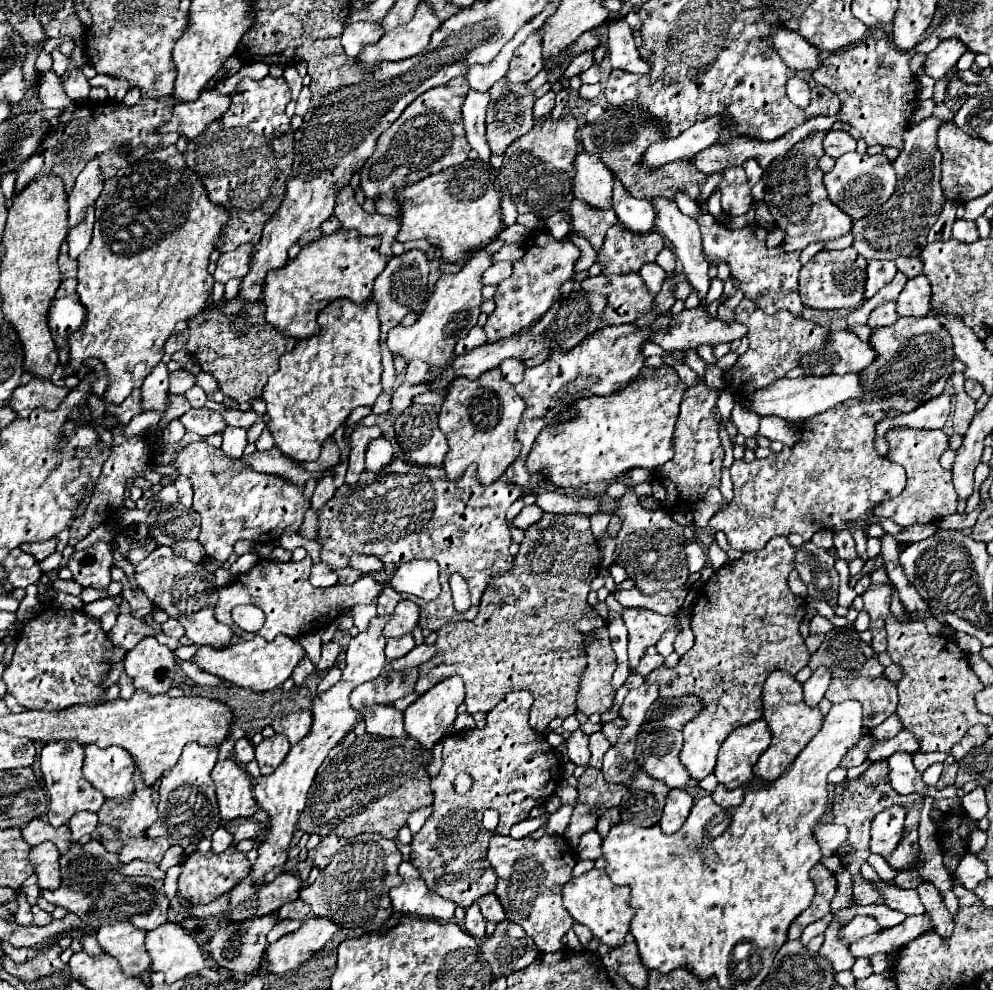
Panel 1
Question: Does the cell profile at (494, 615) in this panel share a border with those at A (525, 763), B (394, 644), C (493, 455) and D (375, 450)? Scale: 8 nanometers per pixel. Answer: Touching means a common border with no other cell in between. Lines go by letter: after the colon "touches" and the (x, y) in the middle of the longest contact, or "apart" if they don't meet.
A: touches (530, 707)
B: apart
C: apart
D: apart

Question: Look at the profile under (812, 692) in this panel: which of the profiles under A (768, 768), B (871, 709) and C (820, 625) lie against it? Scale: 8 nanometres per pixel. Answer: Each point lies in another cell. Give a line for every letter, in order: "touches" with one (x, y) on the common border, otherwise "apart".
A: touches (805, 700)
B: touches (827, 688)
C: apart

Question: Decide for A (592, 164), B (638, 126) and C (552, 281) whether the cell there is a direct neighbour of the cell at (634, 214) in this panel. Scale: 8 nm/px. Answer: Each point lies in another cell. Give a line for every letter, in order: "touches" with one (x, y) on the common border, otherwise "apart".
A: touches (612, 193)
B: touches (629, 192)
C: apart

